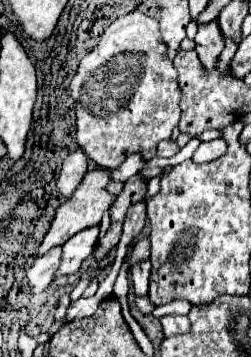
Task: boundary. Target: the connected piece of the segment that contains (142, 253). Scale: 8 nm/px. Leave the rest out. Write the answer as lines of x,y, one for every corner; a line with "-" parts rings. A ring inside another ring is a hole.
141,238
141,240
135,242
133,252
127,256
127,264
131,268
131,266
135,266
135,264
147,260
147,258
149,258
149,238

